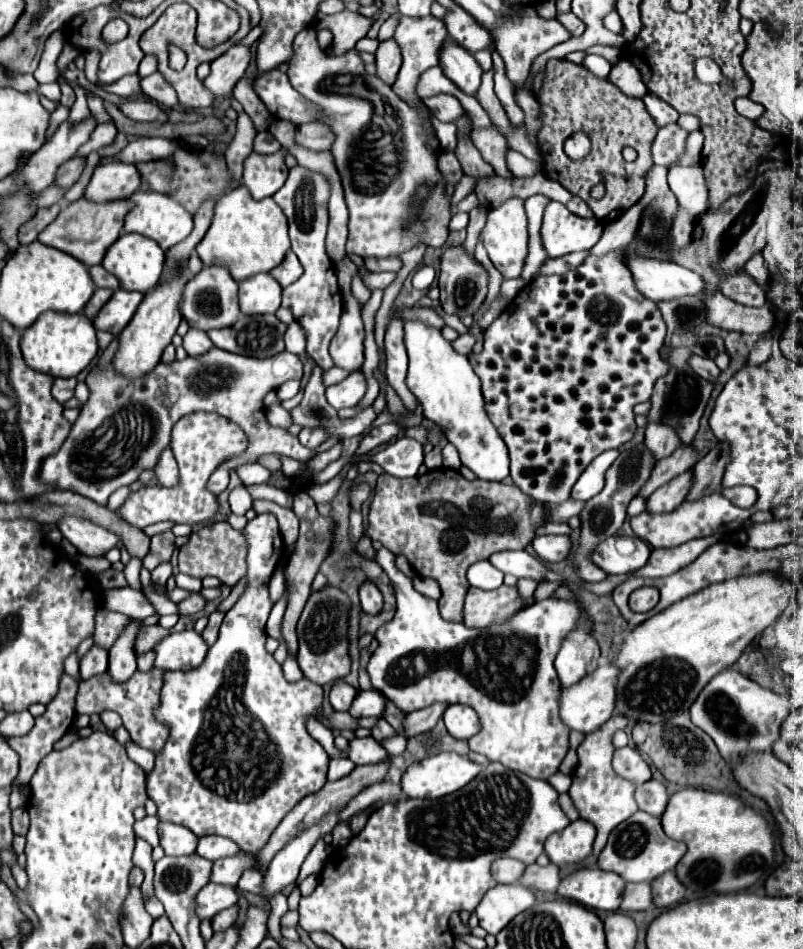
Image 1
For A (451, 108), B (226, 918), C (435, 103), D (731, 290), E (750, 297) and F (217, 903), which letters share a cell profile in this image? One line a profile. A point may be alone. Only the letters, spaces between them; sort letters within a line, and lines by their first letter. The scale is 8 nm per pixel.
A C
B
D E
F

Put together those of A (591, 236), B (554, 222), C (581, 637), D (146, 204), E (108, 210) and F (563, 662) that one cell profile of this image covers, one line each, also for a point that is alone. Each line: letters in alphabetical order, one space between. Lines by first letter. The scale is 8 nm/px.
A B
C F
D
E

